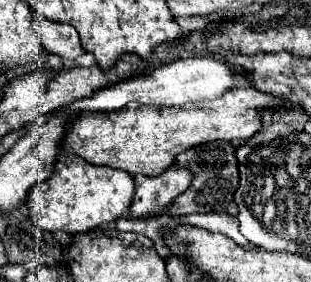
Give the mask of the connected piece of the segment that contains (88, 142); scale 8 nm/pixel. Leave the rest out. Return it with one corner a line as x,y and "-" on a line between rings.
235,87
233,91
225,91
221,99
213,99
209,103
185,103
185,107
157,107
157,105
143,105
143,103
129,103
125,109
111,111
111,113
81,113
77,119
73,119
63,149
67,153
75,153
85,157
93,165
109,165
115,169
123,169
131,175
161,175
165,169
169,169
177,155
181,151
187,151
189,147
197,147
197,143
207,141
247,141
251,135
255,135
261,125
261,113
267,109
289,109
291,105
283,101
277,95
269,95
265,91
257,91
253,87

